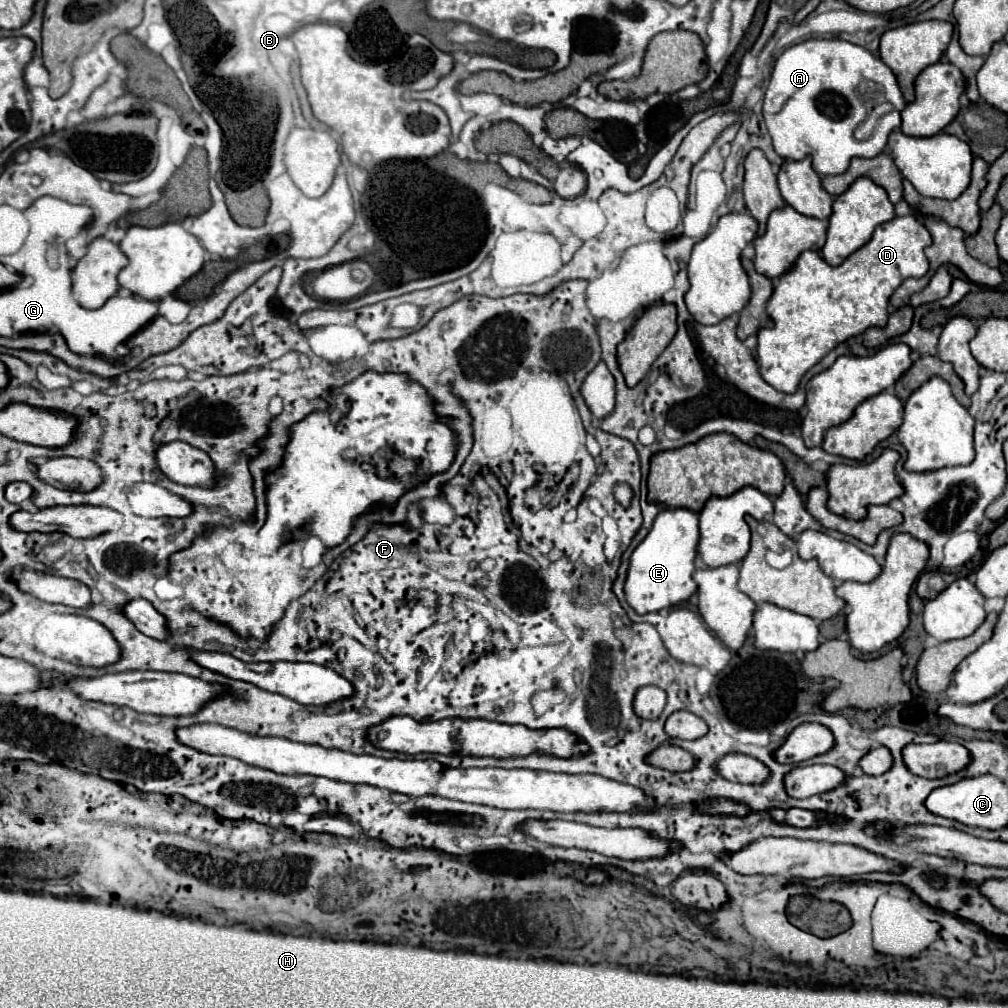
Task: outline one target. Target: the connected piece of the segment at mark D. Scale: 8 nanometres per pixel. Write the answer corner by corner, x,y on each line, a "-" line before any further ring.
906,215
878,225
872,239
838,267
828,265
816,251
802,251
794,267
780,275
768,301
774,329
760,329
756,335
756,361
762,379
782,393
794,393
802,375
836,345
864,333
868,327
884,327
888,299
896,287
904,279
918,279
928,271
924,247
930,243
932,237
922,221

